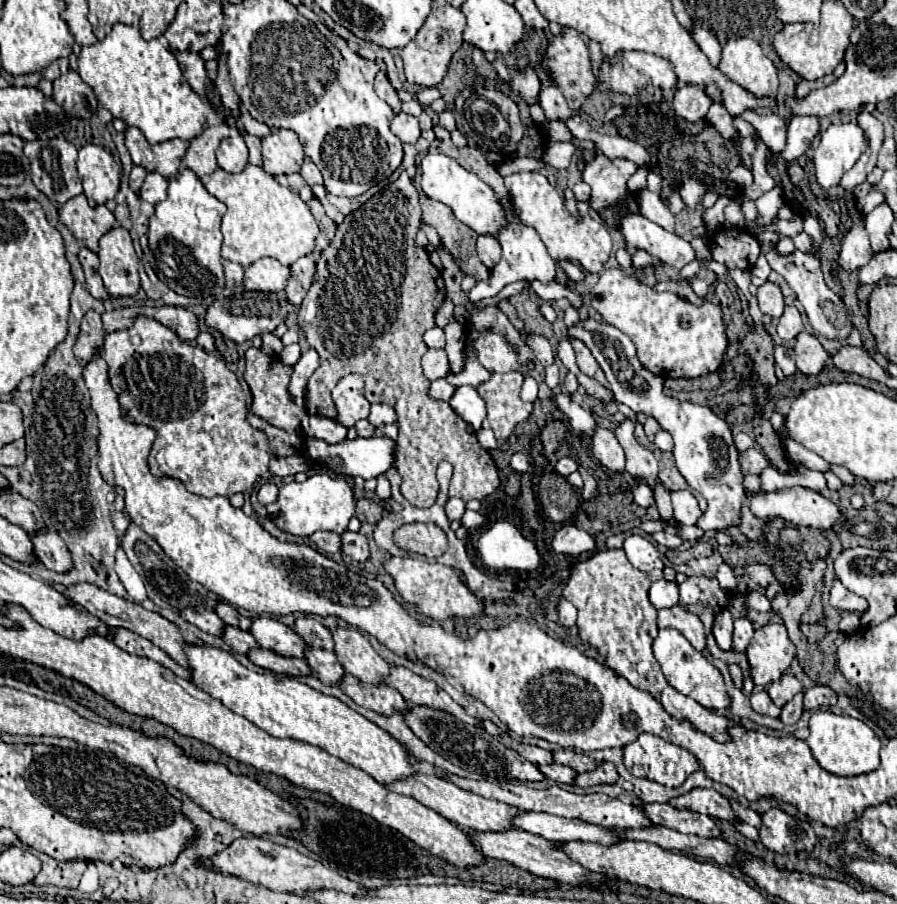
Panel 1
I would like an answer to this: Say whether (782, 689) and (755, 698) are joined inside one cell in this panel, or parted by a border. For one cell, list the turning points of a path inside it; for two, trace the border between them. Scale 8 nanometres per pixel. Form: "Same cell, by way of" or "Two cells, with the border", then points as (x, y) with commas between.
Two cells, with the border (766, 690), (770, 694), (772, 701), (776, 705), (778, 705), (778, 707), (782, 708)

